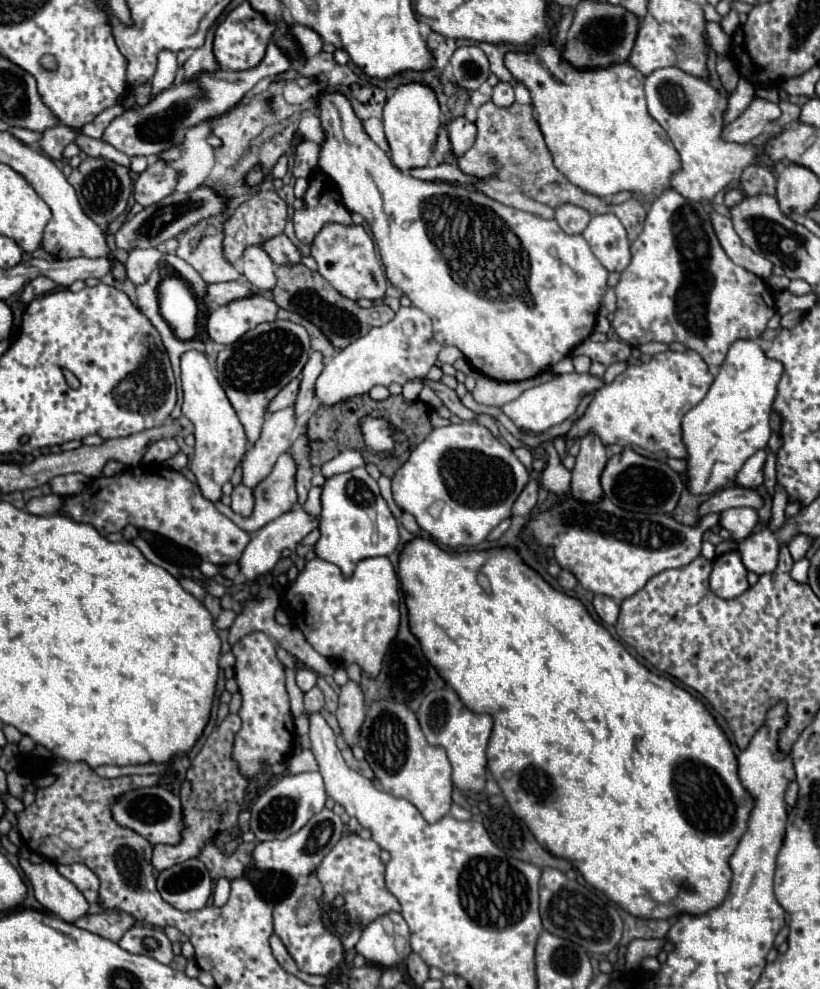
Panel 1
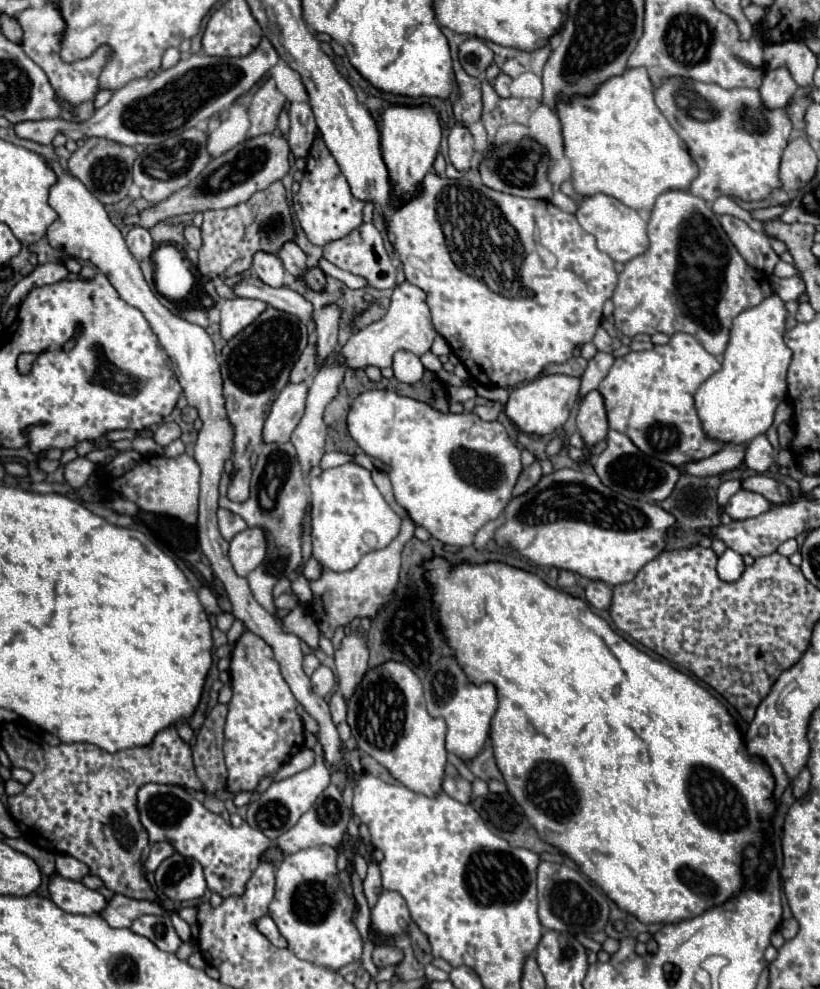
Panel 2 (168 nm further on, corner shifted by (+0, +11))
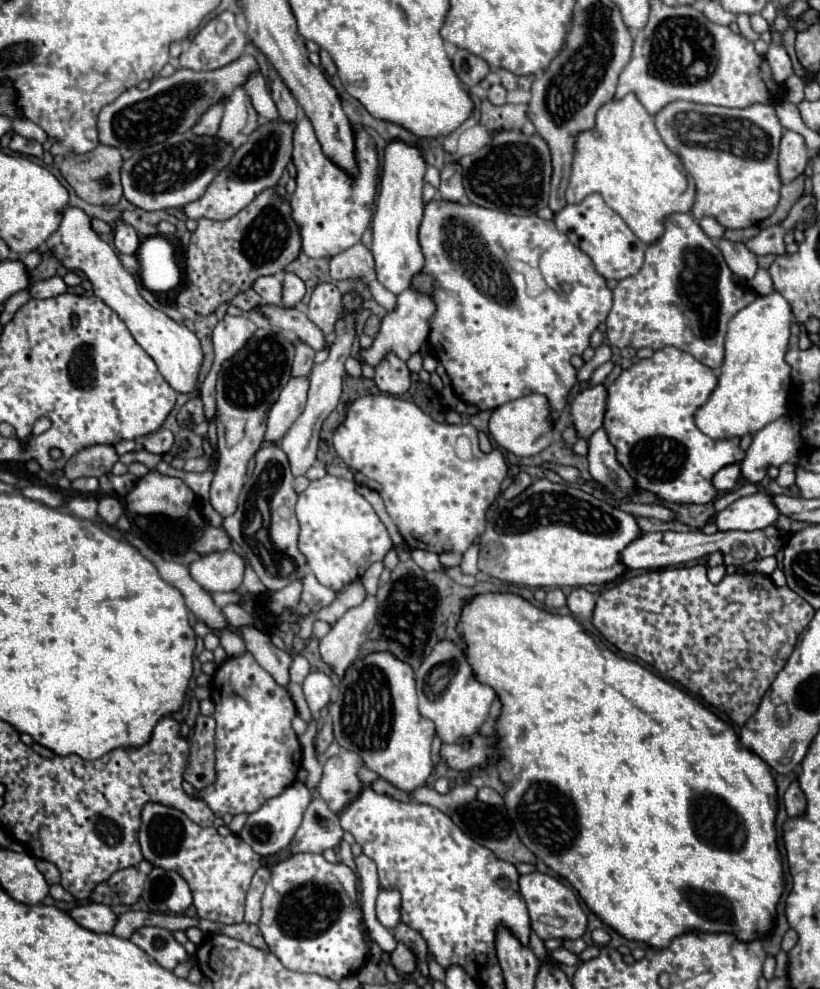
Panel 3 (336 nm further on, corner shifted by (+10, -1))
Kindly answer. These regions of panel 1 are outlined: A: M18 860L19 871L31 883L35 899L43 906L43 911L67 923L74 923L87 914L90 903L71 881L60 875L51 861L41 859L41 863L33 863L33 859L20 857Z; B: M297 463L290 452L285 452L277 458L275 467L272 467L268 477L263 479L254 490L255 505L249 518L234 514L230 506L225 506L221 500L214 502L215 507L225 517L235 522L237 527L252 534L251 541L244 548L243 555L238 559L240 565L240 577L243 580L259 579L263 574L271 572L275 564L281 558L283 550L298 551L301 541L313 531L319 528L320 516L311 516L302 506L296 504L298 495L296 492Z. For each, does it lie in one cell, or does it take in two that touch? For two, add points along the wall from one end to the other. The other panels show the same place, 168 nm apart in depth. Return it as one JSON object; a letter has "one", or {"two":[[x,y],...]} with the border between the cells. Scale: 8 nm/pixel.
{"A":"one","B":{"two":[[296,505],[283,512],[277,518],[273,518],[252,534]]}}

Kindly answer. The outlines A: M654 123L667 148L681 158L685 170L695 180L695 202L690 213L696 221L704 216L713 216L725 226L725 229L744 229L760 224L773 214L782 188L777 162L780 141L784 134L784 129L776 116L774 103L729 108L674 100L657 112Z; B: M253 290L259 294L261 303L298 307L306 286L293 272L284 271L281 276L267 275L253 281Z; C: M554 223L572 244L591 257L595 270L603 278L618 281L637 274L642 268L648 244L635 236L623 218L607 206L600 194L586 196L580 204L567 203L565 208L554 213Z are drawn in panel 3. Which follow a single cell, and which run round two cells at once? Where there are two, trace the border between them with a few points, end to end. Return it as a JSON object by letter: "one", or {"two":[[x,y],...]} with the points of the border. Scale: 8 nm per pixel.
{"A":"one","B":{"two":[[281,276],[281,290],[282,304]]},"C":"one"}

